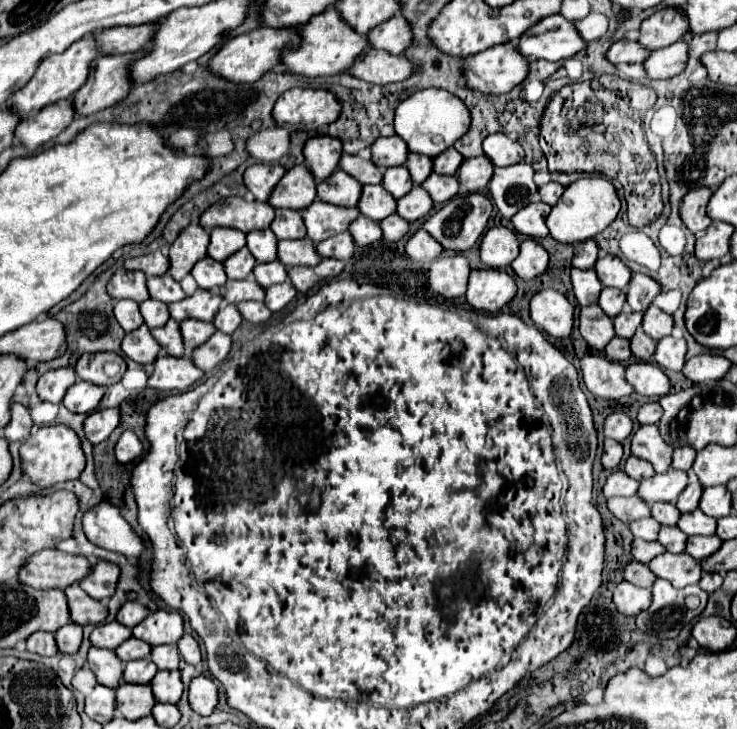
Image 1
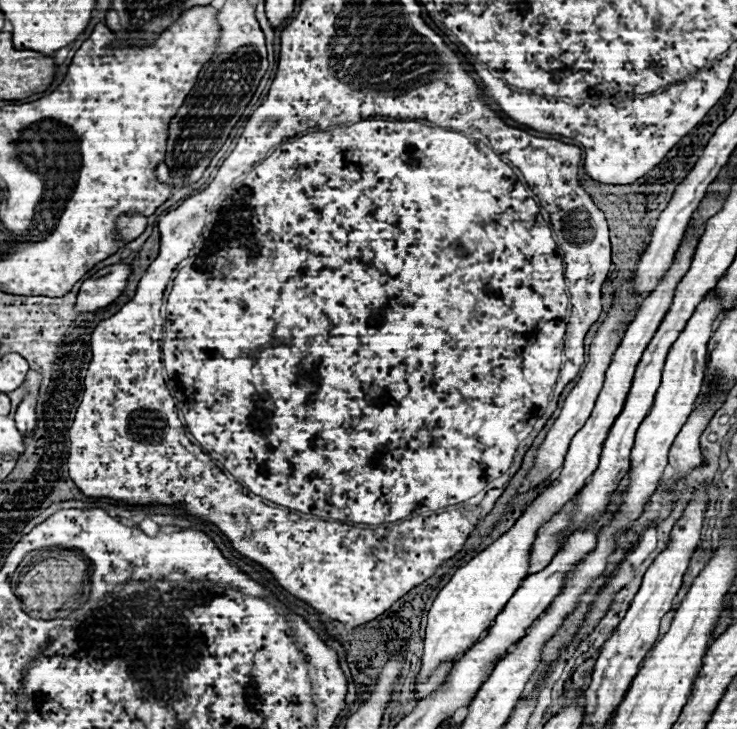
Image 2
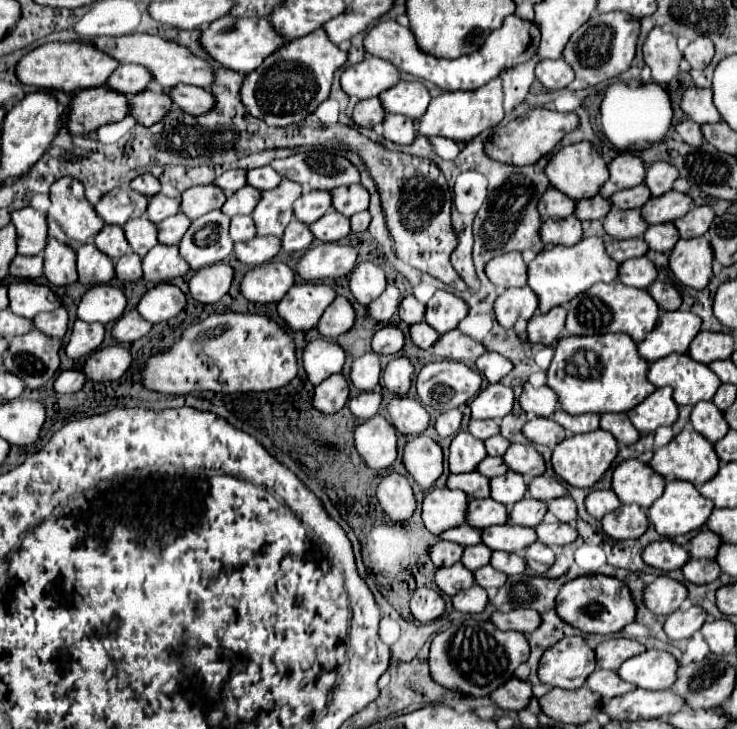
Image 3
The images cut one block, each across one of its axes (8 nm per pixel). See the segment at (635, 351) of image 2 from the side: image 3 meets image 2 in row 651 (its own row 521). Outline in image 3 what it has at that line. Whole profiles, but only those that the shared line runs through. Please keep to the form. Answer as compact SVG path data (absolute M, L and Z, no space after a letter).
M450 488L430 490L422 504L424 526L432 534L440 536L450 528L464 524L468 502L470 502L470 496L466 496L462 490L450 490Z

